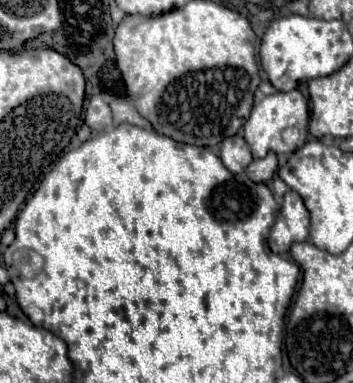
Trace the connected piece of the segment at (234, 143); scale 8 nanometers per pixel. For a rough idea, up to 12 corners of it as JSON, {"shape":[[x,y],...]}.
{"shape":[[230,136],[220,146],[228,170],[244,172],[252,154],[242,136]]}

